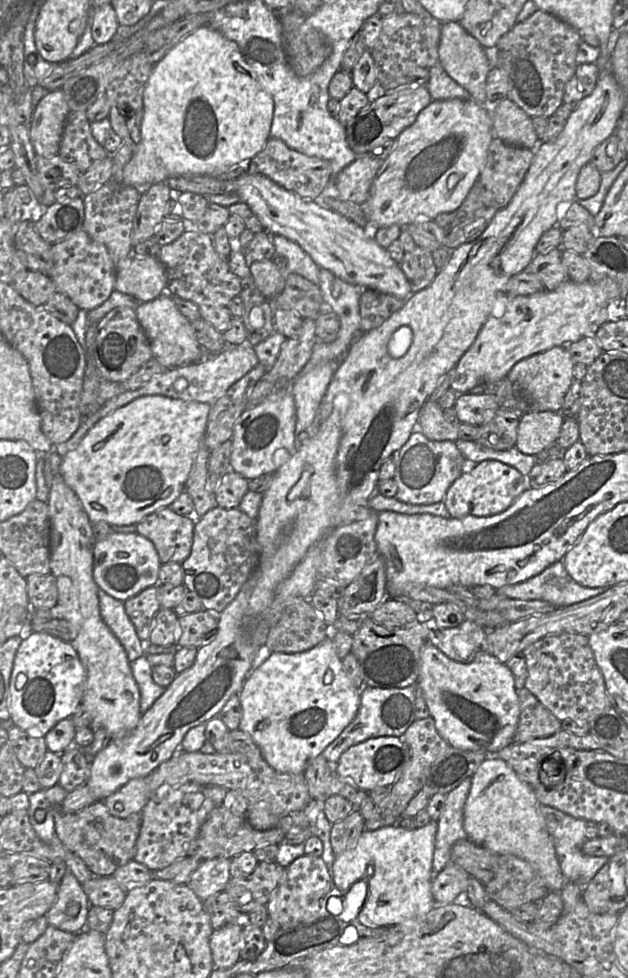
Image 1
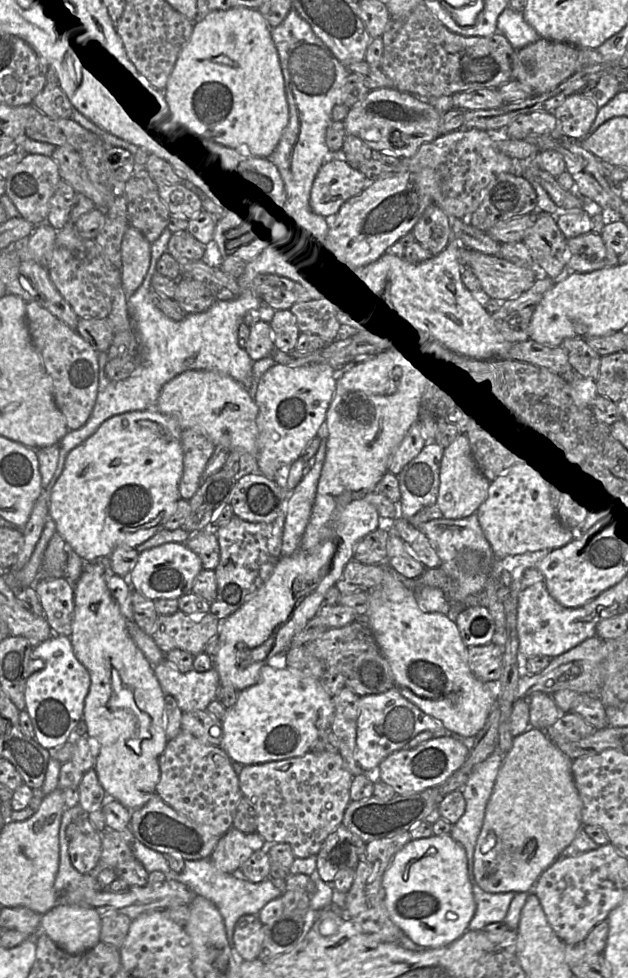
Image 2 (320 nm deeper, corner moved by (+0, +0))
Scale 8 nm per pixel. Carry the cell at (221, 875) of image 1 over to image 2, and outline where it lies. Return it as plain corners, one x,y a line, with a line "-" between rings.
231,827
224,834
214,851
211,860
218,870
224,873
233,873
256,851
266,850
268,844
257,833
244,833

